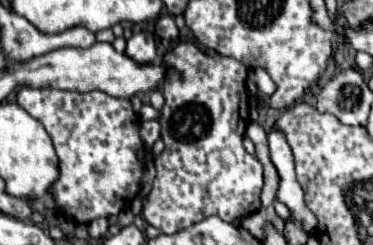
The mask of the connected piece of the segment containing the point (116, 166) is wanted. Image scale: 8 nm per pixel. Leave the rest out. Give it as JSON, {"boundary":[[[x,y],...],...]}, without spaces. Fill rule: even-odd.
{"boundary":[[[21,87],[17,93],[17,105],[25,109],[31,117],[43,123],[45,131],[53,139],[59,157],[59,179],[51,187],[57,207],[61,213],[75,223],[91,223],[97,217],[111,217],[125,211],[135,195],[139,193],[139,183],[147,159],[147,149],[139,137],[139,117],[131,107],[129,99],[109,97],[101,91],[77,93],[61,89],[29,89]]]}

